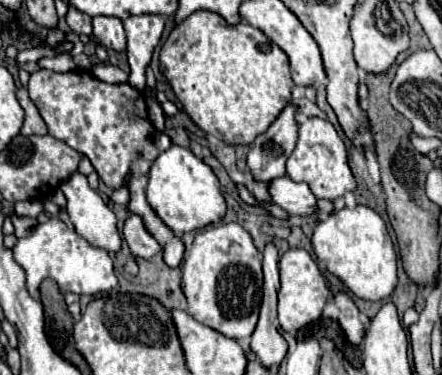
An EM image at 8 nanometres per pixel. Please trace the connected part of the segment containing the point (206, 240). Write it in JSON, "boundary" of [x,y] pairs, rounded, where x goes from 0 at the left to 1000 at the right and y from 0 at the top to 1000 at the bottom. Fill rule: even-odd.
{"boundary":[[[536,592],[482,597],[450,613],[414,688],[414,821],[455,864],[548,915],[554,936],[566,931],[595,789],[590,688],[595,677],[577,661],[563,619]]]}

